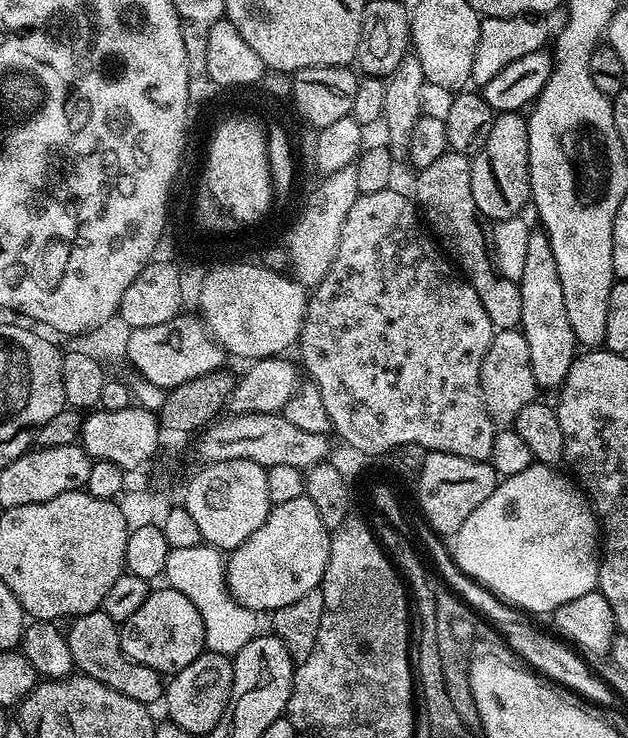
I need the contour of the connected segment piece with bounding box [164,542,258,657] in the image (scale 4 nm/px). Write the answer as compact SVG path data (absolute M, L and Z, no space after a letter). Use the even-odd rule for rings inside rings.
M203 542L198 546L173 548L166 558L164 576L167 587L186 594L186 598L198 606L198 614L202 614L204 623L204 647L207 651L233 657L238 650L242 650L242 646L246 646L246 642L258 634L257 613L242 606L228 593L226 556L221 549Z

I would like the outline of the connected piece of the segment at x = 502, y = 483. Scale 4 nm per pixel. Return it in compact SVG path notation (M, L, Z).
M533 462L526 470L522 470L522 474L503 477L497 483L494 494L490 494L490 498L486 498L486 502L482 502L482 506L478 506L478 510L474 510L474 514L470 514L470 518L466 518L466 522L462 522L462 526L454 537L454 543L456 543L456 548L454 546L454 559L460 571L475 579L477 583L483 584L485 588L495 593L503 601L515 606L517 609L523 610L525 613L528 611L551 614L555 612L558 606L562 606L566 602L574 602L574 598L582 598L582 594L590 594L597 591L600 583L598 517L590 503L589 497L563 471L561 471L562 473L556 471L560 470L557 470L551 464L537 464Z

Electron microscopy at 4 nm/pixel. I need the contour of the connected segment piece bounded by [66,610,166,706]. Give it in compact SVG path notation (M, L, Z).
M97 610L90 614L82 614L75 617L69 624L72 625L66 628L66 635L68 645L70 646L70 658L77 673L102 682L102 686L110 686L110 690L118 690L118 694L126 694L126 698L134 698L134 702L138 702L139 704L152 706L155 705L155 700L159 701L163 697L166 687L165 677L159 672L150 670L150 666L142 666L138 662L134 662L124 653L122 642L120 641L119 627L106 613L102 610Z

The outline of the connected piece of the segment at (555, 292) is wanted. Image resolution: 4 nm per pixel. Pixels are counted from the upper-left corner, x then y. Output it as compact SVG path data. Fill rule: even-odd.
M529 231L524 269L518 283L522 294L522 318L518 328L526 338L526 346L530 346L530 370L534 370L534 382L540 390L559 389L578 354L578 345L566 315L562 281L558 278L558 265L554 263L554 250L550 250L547 232Z

